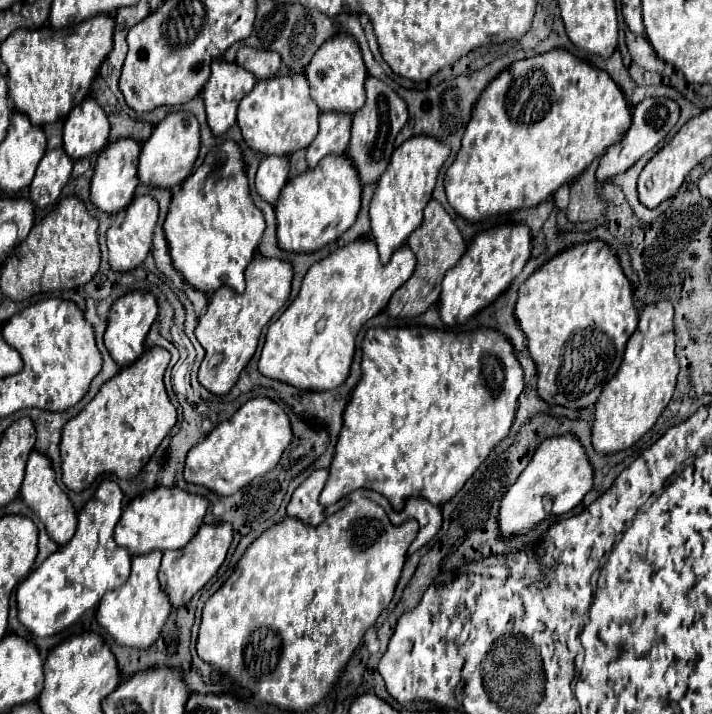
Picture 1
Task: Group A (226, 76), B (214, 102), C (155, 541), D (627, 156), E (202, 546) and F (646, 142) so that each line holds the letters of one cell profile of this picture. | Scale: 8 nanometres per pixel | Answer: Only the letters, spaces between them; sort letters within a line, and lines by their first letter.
A B
C
D F
E

